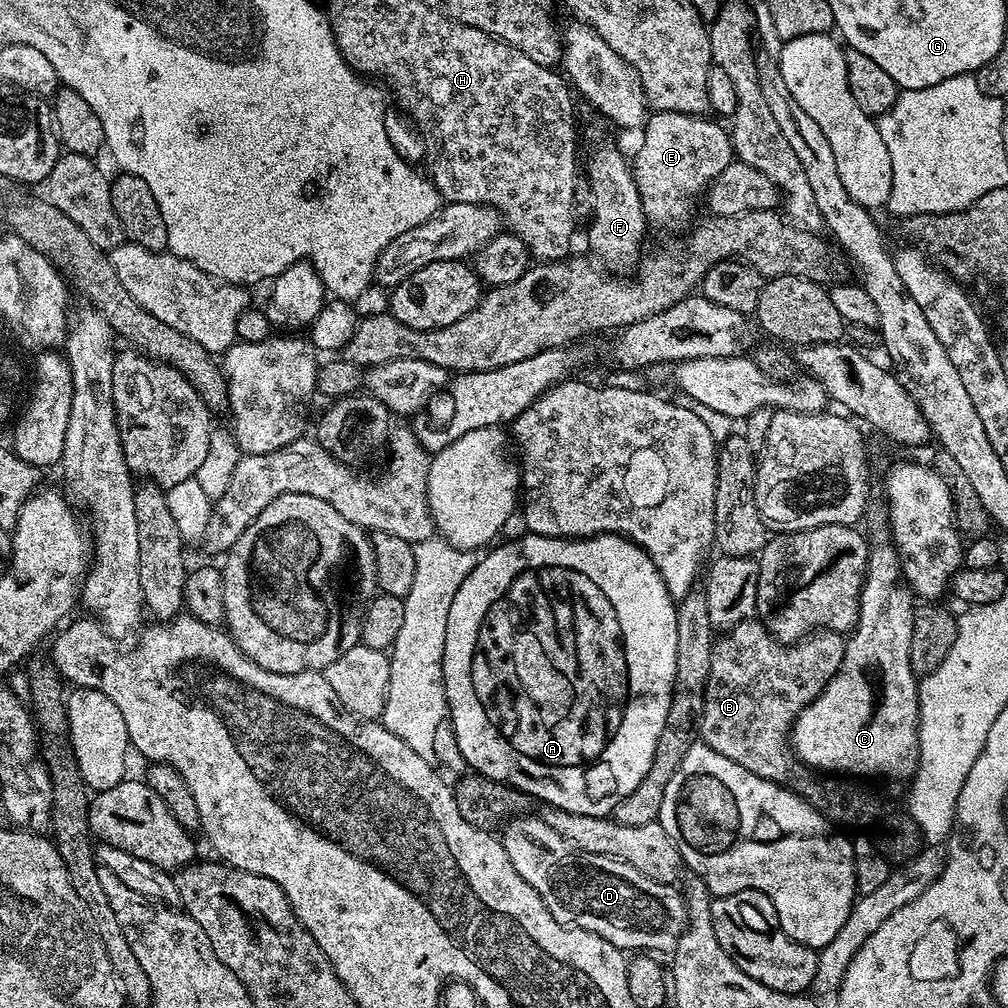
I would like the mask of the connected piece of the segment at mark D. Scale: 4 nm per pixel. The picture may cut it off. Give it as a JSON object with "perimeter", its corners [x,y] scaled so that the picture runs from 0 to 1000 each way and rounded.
{"perimeter":[[[517,808],[507,811],[499,818],[501,821],[498,836],[510,863],[518,867],[518,871],[526,875],[530,883],[534,883],[542,903],[553,915],[593,927],[616,942],[633,940],[629,942],[642,942],[647,946],[666,945],[671,939],[671,933],[680,923],[683,911],[679,890],[668,878],[655,877],[651,873],[641,871],[641,867],[629,863],[629,859],[621,855],[573,843],[565,835],[562,835],[558,827],[546,823],[546,819],[542,819],[542,815],[535,809],[528,809]]]}

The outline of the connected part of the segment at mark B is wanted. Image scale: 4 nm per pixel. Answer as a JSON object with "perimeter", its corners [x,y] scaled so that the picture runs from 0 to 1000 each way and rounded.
{"perimeter":[[[747,613],[723,623],[720,629],[715,631],[718,632],[715,635],[713,632],[706,640],[706,660],[704,661],[702,676],[698,682],[698,705],[694,707],[692,715],[692,730],[697,737],[703,738],[708,744],[712,744],[712,748],[720,748],[720,752],[724,752],[724,756],[732,756],[732,760],[740,760],[740,764],[744,764],[744,768],[752,768],[757,774],[761,774],[764,770],[770,770],[770,758],[780,758],[784,755],[784,727],[786,718],[790,715],[790,709],[818,683],[822,675],[832,665],[833,658],[837,655],[839,635],[832,627],[811,625],[801,633],[785,641],[779,641],[771,636],[770,632],[762,626],[758,616],[753,613]]]}

